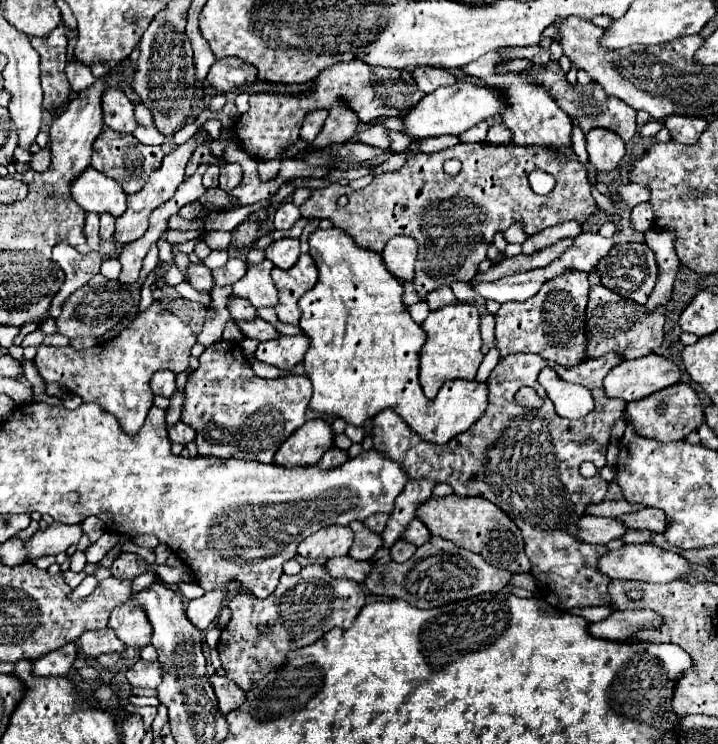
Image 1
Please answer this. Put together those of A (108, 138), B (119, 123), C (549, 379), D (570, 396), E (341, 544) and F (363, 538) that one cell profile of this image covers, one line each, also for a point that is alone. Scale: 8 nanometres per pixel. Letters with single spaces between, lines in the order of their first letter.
A
B
C D
E
F

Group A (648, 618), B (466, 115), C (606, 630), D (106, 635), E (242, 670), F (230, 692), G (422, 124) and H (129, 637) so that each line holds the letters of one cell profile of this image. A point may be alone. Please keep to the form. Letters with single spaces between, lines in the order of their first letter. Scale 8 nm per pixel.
A C
B G
D
E
F
H

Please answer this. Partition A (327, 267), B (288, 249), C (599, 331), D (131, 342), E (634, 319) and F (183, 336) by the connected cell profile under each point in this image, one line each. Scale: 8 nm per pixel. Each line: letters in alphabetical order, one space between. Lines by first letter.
A
B
C E
D F

